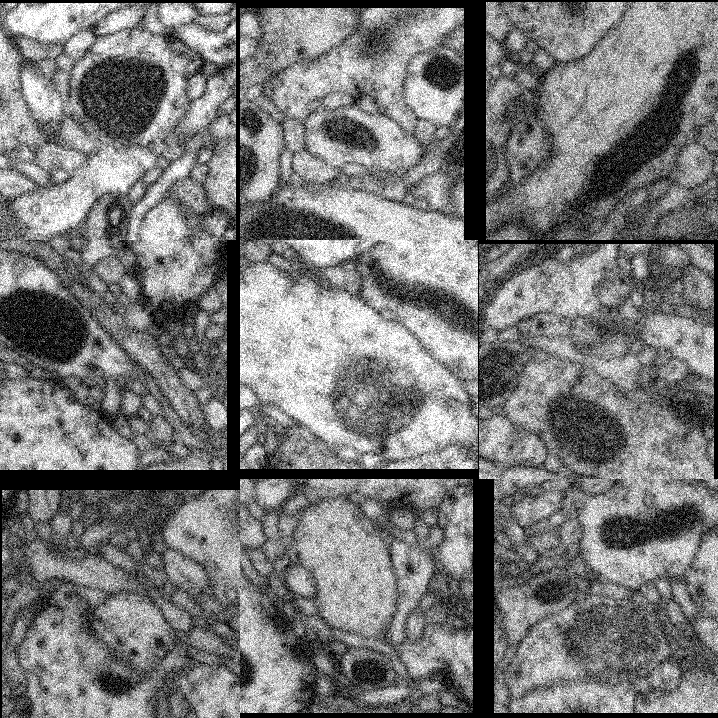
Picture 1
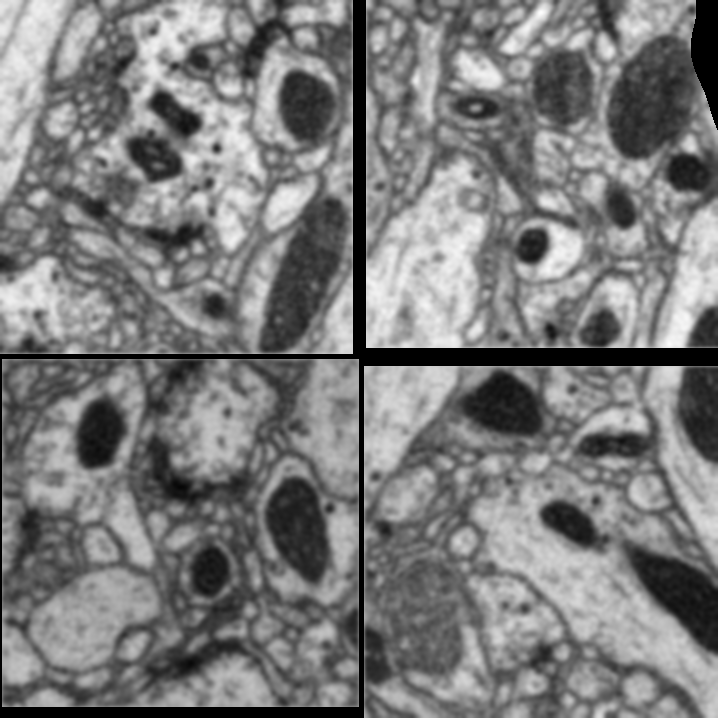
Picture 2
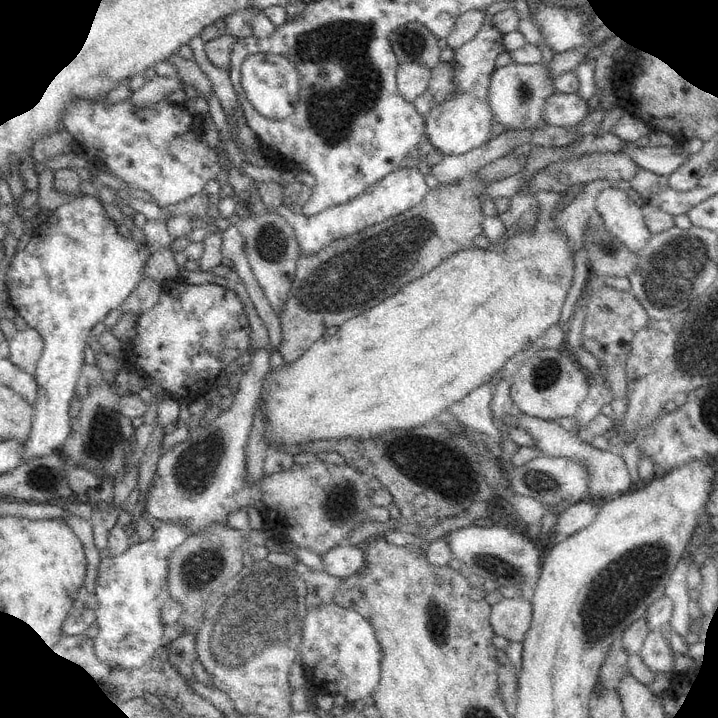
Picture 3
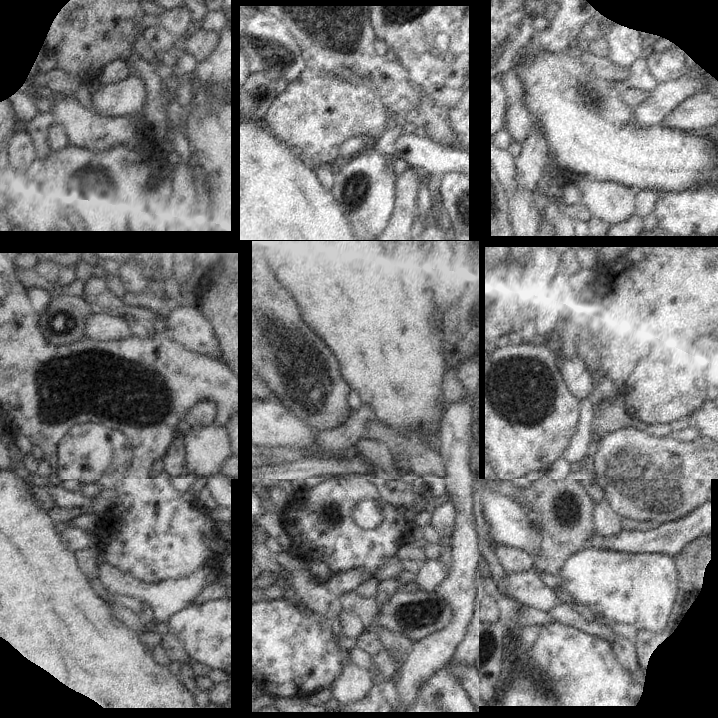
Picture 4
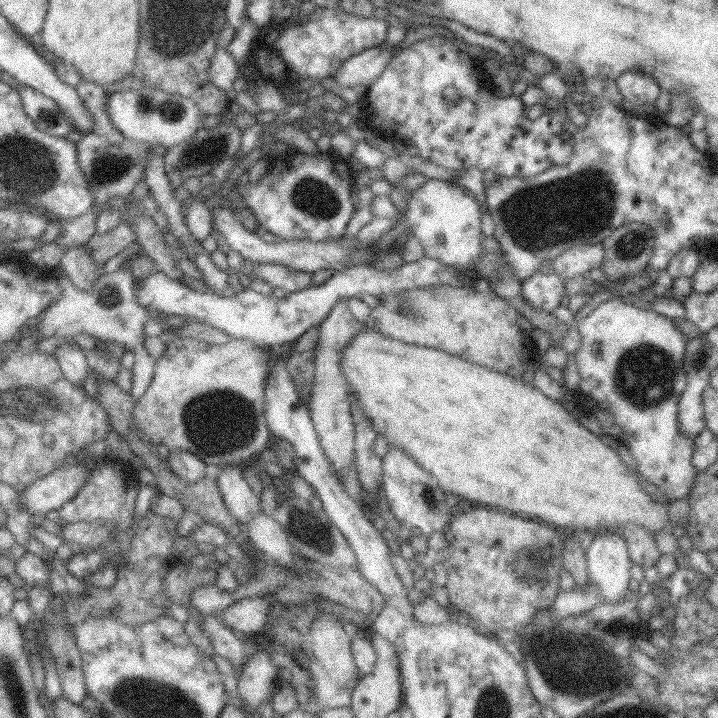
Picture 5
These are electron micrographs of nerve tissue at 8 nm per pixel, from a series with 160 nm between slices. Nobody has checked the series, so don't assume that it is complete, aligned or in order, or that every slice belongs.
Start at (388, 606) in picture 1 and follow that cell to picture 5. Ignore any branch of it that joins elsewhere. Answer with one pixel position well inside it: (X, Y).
(95, 20)

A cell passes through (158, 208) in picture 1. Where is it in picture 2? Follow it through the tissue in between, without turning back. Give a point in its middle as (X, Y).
(475, 68)

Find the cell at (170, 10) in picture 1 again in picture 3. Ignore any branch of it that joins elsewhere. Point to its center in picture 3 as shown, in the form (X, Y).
(413, 79)

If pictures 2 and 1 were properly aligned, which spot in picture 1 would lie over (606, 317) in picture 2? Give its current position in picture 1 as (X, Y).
(359, 130)

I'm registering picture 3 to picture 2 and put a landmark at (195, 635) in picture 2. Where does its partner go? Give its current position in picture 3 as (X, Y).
(56, 494)

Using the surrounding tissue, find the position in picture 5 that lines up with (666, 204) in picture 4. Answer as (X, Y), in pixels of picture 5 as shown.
(185, 649)

